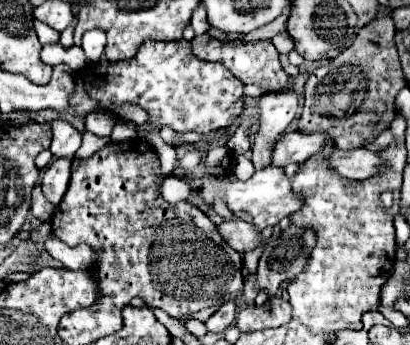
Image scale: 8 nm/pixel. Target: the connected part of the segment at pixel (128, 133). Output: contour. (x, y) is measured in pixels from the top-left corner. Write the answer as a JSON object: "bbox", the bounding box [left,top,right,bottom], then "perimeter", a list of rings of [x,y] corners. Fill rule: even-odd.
{"bbox":[111,121,137,143],"perimeter":[[[117,121],[117,125],[113,127],[113,133],[111,133],[111,141],[115,141],[115,143],[123,143],[123,141],[129,141],[135,137],[137,137],[137,131],[133,127],[125,127],[121,121]]]}

